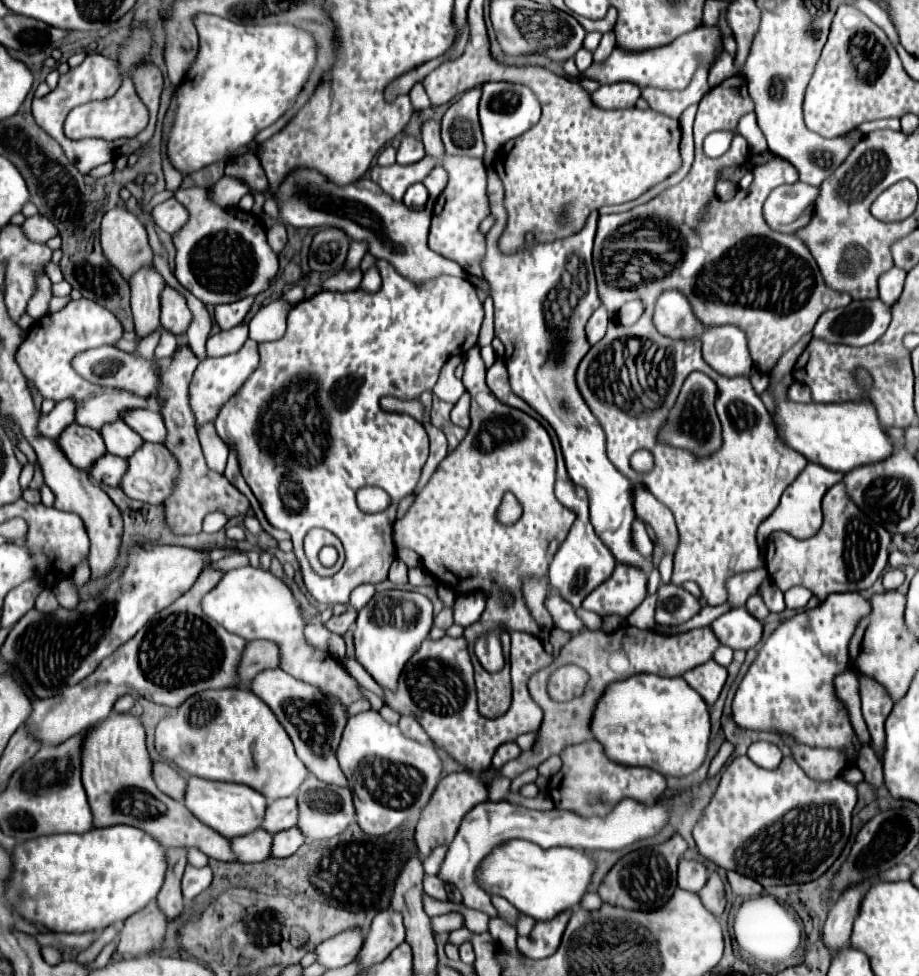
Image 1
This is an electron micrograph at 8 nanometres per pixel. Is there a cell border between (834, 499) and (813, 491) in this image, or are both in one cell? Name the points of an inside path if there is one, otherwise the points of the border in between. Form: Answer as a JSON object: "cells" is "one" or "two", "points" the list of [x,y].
{"cells":"two","points":[[815,534],[817,534],[822,526],[823,496],[827,493],[827,490],[831,489],[831,486],[842,481]]}

